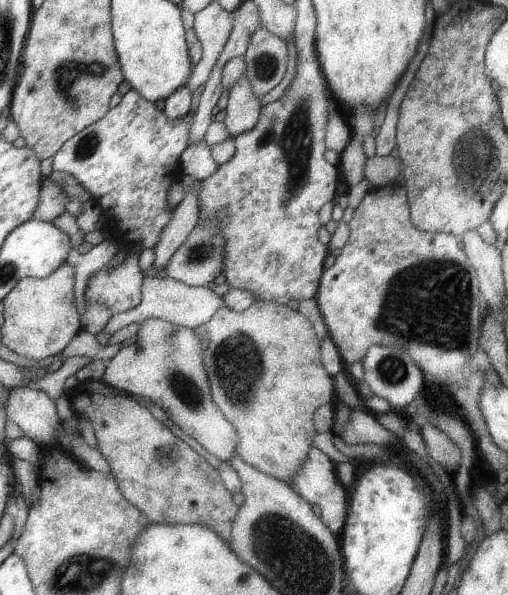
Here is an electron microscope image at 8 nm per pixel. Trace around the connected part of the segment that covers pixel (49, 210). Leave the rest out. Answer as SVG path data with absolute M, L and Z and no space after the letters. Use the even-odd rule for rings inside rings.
M48 177L43 180L40 197L41 201L37 205L37 211L33 218L39 221L49 221L49 223L55 221L66 211L65 207L71 199L64 189Z

